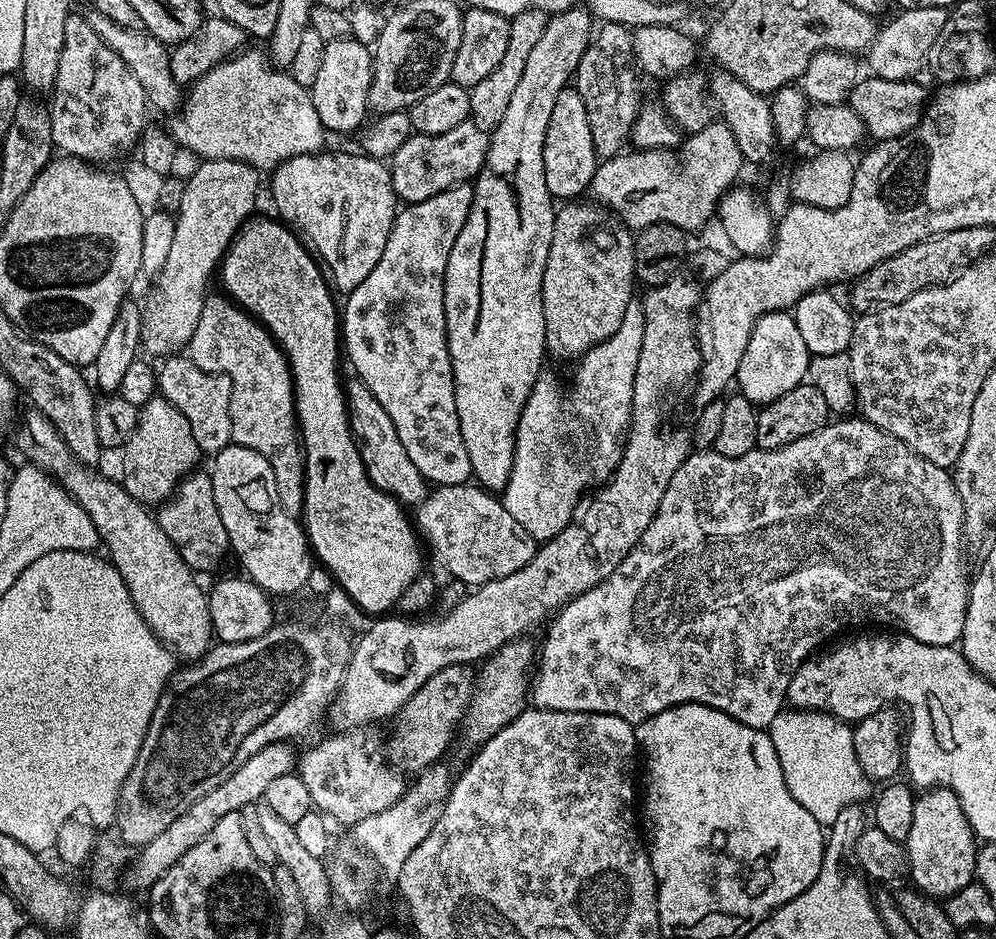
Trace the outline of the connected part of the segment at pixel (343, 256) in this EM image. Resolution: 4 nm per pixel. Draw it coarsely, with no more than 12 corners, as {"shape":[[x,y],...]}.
{"shape":[[295,156],[272,200],[347,294],[396,221],[389,165]]}

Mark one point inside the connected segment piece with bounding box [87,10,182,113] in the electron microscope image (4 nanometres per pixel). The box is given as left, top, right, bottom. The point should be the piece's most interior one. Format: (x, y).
(149, 59)

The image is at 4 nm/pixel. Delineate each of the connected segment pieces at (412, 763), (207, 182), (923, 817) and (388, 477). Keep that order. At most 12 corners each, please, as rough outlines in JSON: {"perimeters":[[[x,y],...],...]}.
{"perimeters":[[[469,665],[430,678],[394,717],[386,759],[415,773],[448,748],[474,687]],[[257,169],[186,180],[165,273],[217,271],[256,204]],[[949,788],[916,796],[911,887],[947,898],[973,883],[978,838]],[[347,381],[352,437],[372,485],[418,506],[430,488],[390,414]]]}

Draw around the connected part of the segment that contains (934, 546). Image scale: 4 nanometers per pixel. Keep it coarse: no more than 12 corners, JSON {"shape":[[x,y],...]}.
{"shape":[[696,450],[531,707],[768,730],[843,628],[955,645],[949,469]]}

